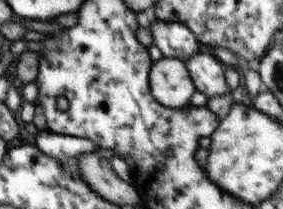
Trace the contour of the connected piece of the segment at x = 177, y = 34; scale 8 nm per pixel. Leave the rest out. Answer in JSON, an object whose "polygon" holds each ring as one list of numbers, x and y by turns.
{"polygon":[[157,19,149,30,154,45,160,48,164,57,186,61,200,52,195,35,185,24]]}

